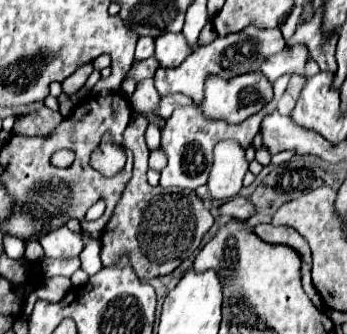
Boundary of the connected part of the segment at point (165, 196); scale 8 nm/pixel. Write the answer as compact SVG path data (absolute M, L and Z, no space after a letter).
M135 115L131 125L127 125L123 133L123 147L133 151L135 167L133 177L115 207L113 217L105 225L101 233L101 263L109 267L121 253L129 253L133 269L139 279L155 279L177 269L193 251L199 249L203 235L213 225L213 215L205 209L203 201L195 195L195 191L171 191L163 187L151 187L147 183L147 170L150 150L145 145L145 129L147 119L143 115Z

